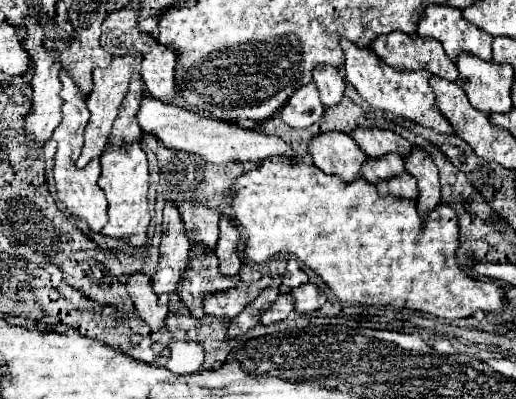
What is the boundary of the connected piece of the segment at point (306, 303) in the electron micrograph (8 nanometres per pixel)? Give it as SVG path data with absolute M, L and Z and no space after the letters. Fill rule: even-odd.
M306 283L306 285L296 287L292 291L292 295L296 299L294 305L296 305L298 313L312 313L326 303L326 295L314 283Z

